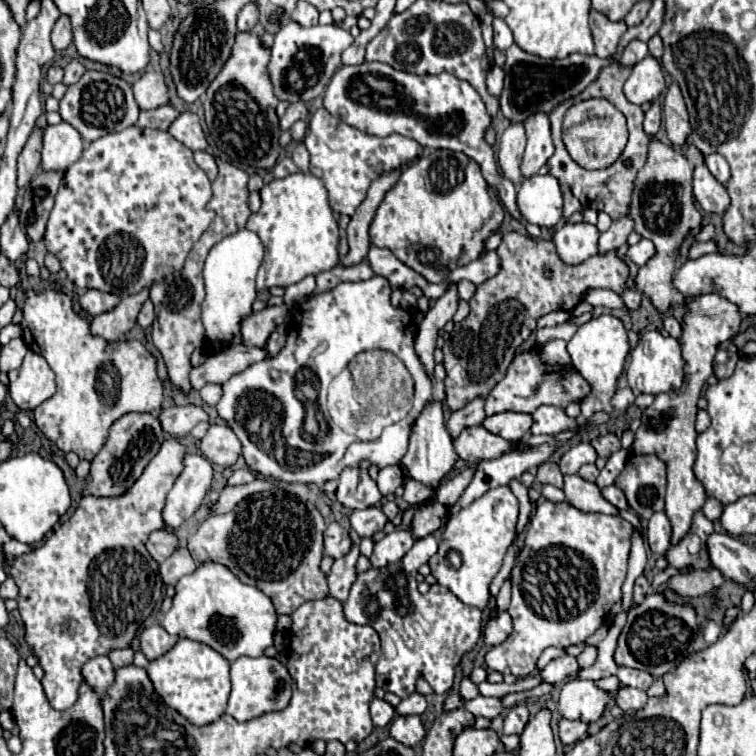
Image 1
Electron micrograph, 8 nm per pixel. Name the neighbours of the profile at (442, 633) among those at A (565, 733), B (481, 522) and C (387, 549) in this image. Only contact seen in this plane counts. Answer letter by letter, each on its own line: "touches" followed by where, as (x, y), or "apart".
A: apart
B: touches (459, 599)
C: touches (397, 560)

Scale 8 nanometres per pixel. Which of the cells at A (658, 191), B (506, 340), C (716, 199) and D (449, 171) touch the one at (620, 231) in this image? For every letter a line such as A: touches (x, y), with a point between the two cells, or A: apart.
A: touches (632, 220)
B: touches (607, 252)
C: apart
D: apart

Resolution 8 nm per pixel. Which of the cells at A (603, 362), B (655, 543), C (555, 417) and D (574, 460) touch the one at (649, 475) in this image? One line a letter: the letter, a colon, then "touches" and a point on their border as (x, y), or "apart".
A: apart
B: touches (655, 511)
C: apart
D: apart

